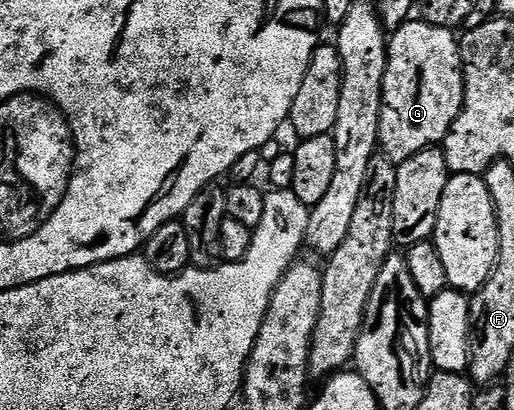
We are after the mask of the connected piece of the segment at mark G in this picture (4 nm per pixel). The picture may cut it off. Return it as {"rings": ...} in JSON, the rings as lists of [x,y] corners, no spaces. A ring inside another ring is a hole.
{"rings":[[[409,19],[391,34],[388,62],[382,87],[379,148],[383,156],[397,163],[418,155],[418,151],[439,146],[464,106],[464,64],[460,58],[460,41],[451,29],[443,29],[423,19]]]}

